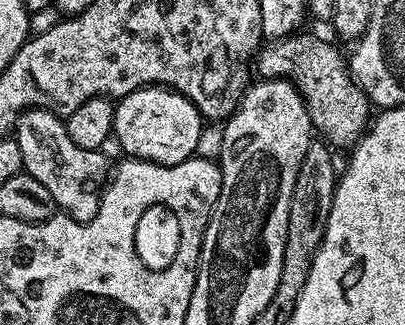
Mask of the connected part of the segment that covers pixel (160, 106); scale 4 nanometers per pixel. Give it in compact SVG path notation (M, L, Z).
M141 87L117 100L114 108L113 138L118 138L122 155L160 165L176 165L197 152L204 126L202 114L179 91L168 87Z

